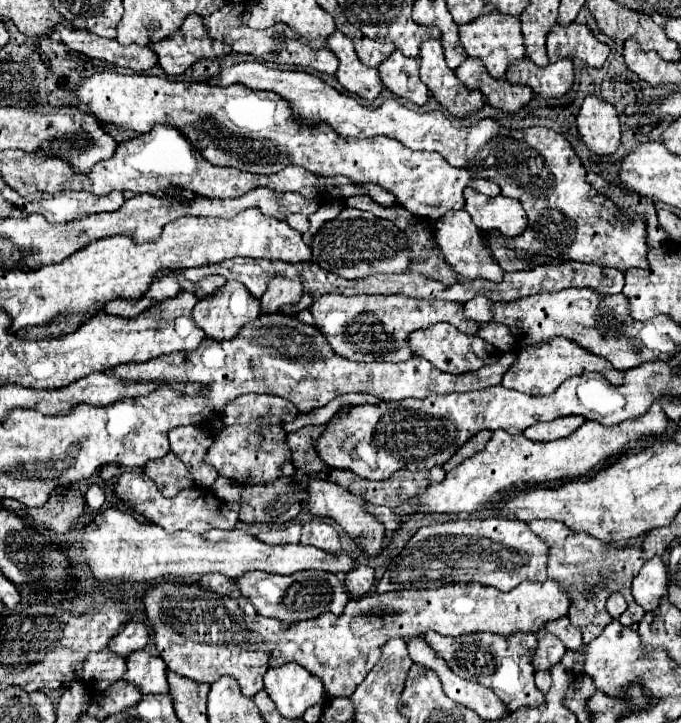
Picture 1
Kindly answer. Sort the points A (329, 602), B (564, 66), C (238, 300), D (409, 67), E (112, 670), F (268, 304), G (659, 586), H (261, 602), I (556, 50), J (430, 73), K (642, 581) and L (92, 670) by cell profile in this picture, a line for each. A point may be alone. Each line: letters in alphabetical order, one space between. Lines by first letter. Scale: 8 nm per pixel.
A H
B
C
D
E L
F
G K
I
J

